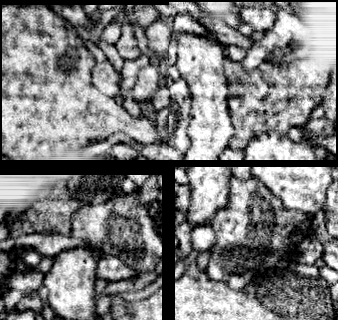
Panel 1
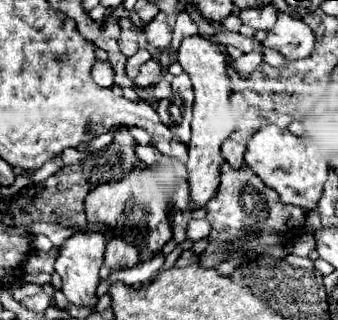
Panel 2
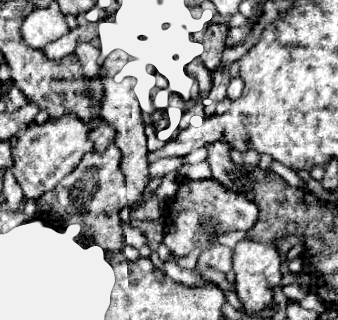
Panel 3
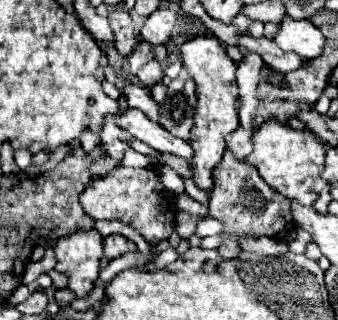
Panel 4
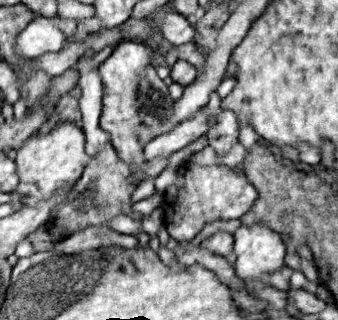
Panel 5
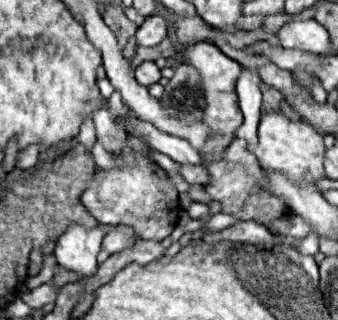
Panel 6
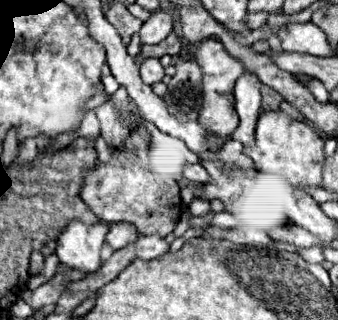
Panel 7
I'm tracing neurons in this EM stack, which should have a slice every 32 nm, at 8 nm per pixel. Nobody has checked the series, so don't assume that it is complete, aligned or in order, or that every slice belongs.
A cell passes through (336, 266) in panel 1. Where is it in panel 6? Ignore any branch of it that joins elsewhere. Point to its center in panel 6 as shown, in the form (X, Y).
(329, 221)

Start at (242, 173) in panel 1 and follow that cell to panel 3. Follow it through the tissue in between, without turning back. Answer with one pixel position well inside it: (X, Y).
(103, 135)

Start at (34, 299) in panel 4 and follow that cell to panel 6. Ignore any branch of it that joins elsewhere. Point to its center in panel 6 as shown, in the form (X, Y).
(37, 298)

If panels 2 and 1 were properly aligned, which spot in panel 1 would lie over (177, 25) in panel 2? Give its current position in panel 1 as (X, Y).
(175, 23)

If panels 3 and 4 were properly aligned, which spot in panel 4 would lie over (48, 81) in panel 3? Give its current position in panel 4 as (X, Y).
(292, 91)

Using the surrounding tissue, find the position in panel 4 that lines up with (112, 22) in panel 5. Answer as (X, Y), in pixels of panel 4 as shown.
(224, 19)

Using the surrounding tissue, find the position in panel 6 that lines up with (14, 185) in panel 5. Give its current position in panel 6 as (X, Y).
(328, 171)

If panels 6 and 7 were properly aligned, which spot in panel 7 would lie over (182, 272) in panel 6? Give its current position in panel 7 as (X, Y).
(182, 272)

